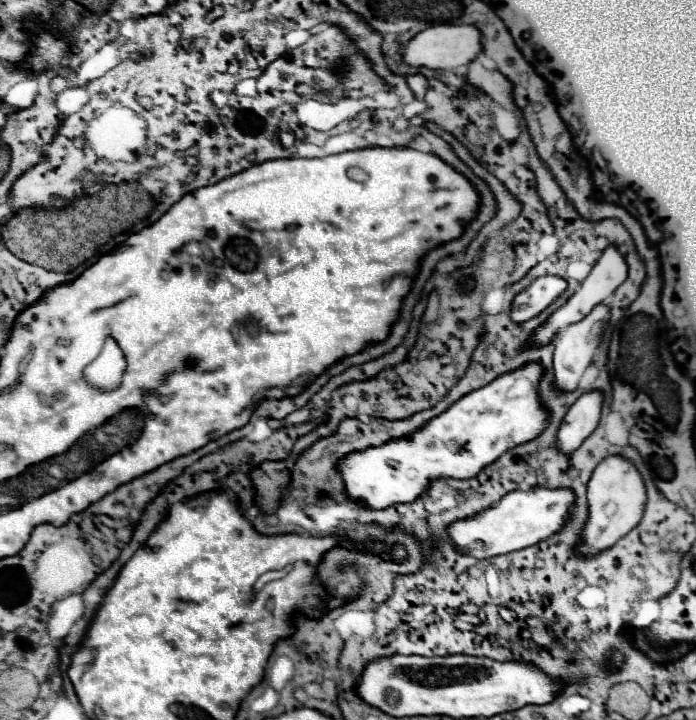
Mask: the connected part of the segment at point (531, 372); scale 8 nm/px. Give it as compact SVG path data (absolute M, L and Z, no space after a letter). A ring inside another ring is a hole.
M530 363L518 371L510 371L508 375L496 377L492 383L474 389L452 403L444 413L430 419L424 427L414 431L408 437L396 437L386 441L380 447L368 447L364 451L352 451L338 459L336 469L344 479L344 487L348 497L366 509L386 509L394 503L412 503L422 493L430 489L430 483L436 479L472 479L484 467L494 463L502 453L512 447L518 447L526 441L532 441L540 431L544 431L544 423L548 423L548 413L538 401L538 381L542 377L542 367L538 363Z

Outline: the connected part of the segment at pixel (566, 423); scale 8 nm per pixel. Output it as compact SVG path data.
M598 391L584 393L566 413L558 433L556 447L562 455L574 453L584 439L596 429L602 411L602 395Z

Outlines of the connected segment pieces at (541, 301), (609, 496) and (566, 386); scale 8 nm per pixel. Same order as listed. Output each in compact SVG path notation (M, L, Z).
M538 277L534 279L522 293L518 293L512 301L510 319L514 323L524 323L544 311L560 293L566 289L566 281L562 277Z
M606 457L592 473L588 481L588 519L582 529L582 539L574 547L574 553L582 559L596 557L604 549L610 549L618 539L630 533L642 519L646 489L638 469L624 457Z
M600 303L600 307L594 307L590 315L586 315L580 323L574 323L572 327L566 327L554 341L554 389L558 391L574 391L578 387L578 381L582 377L582 373L586 371L586 367L592 363L594 351L600 345L602 339L602 331L608 323L608 305Z

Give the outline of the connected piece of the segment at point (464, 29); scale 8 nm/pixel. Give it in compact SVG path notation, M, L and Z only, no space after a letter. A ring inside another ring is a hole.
M434 25L426 31L416 33L402 47L402 63L412 67L428 67L428 69L456 69L474 61L480 53L480 31L472 25Z

